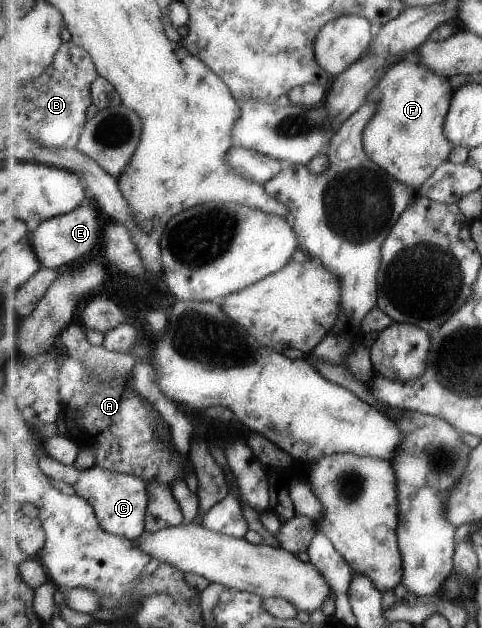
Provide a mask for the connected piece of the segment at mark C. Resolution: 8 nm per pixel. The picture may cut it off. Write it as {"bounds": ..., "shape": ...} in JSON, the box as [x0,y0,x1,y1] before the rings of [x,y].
{"bounds":[40,458,150,542],"shape":[[[40,458],[40,466],[48,476],[70,484],[76,494],[85,498],[95,508],[98,520],[107,532],[136,542],[146,531],[146,511],[150,499],[149,486],[144,479],[115,473],[96,464],[89,469],[78,470],[74,465],[62,464],[54,458]]]}

